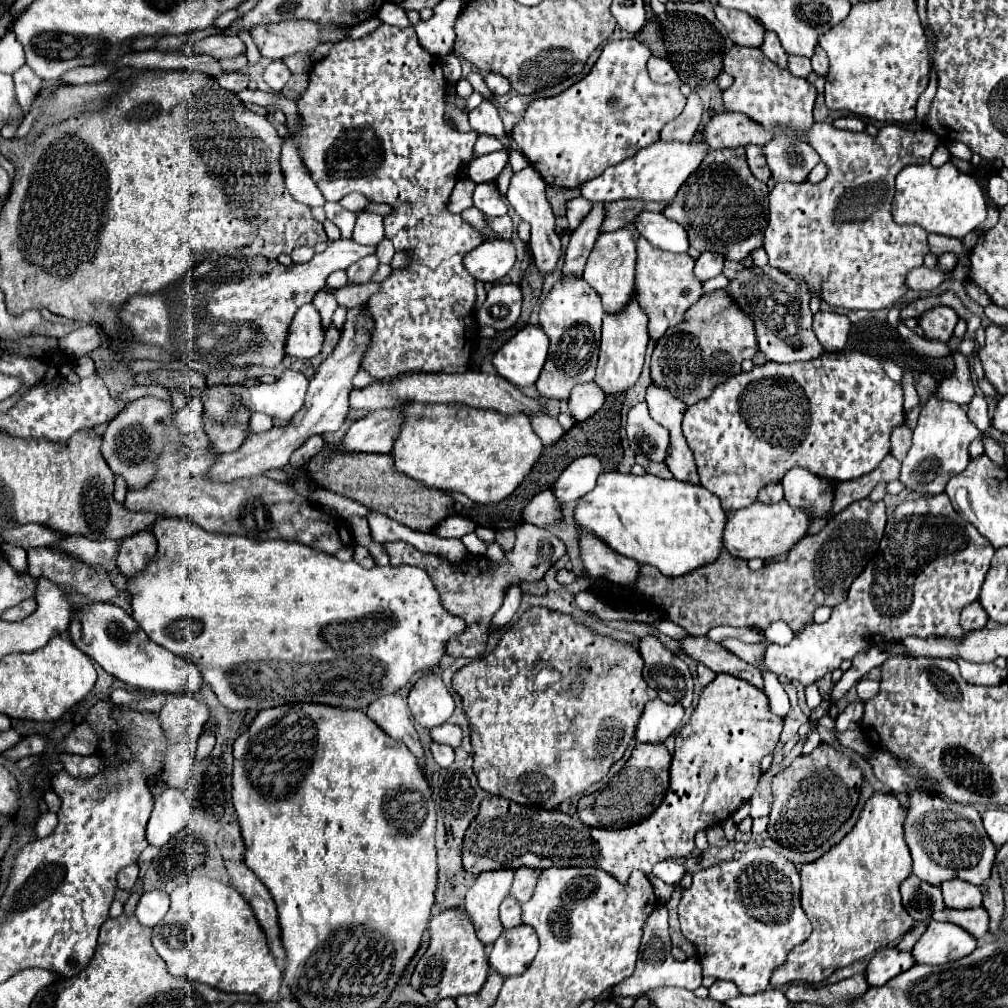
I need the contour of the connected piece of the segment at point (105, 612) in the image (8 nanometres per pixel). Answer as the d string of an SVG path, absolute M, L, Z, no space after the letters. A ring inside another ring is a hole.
M94 603L86 609L80 609L78 615L74 615L74 623L70 623L70 639L80 651L90 655L106 673L114 675L130 689L176 695L198 693L204 685L204 677L196 667L154 643L132 619L132 615L124 613L124 609L120 609L118 605Z

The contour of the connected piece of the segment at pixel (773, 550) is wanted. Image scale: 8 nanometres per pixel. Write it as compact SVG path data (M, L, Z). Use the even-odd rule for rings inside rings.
M786 499L778 503L752 503L750 507L730 511L728 513L728 525L724 531L724 543L726 551L740 559L754 559L760 557L764 561L786 555L798 541L802 541L808 535L808 529L812 525L814 517L806 509L794 509L786 503Z

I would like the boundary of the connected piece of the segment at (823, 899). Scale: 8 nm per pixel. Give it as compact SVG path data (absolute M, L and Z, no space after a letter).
M874 793L868 799L864 811L860 813L854 831L850 831L850 835L846 835L846 839L842 839L838 847L832 847L826 855L822 855L814 863L802 865L800 869L802 909L814 929L810 937L804 943L796 945L794 951L788 953L786 961L772 971L770 977L772 987L782 987L790 983L808 983L808 985L822 983L836 969L846 967L858 959L864 959L866 955L872 955L882 947L894 945L912 927L914 921L902 907L900 891L898 891L900 883L912 873L910 851L902 837L904 817L906 817L906 809L898 805L896 797L890 797L886 793Z

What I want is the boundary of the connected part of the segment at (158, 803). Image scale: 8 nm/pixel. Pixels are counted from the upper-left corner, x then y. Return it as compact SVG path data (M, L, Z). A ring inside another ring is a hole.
M166 789L154 799L154 809L146 827L146 841L154 847L166 845L190 821L192 807L180 789Z

